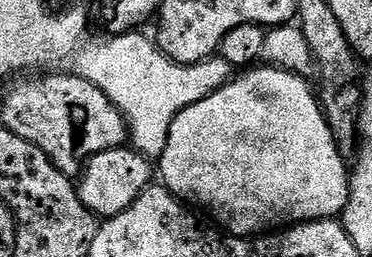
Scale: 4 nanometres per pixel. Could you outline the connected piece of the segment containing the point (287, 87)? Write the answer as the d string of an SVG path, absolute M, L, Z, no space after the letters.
M254 66L241 74L235 75L223 88L216 90L208 98L185 108L172 122L168 142L164 146L160 157L160 163L162 163L162 168L160 164L160 180L162 176L161 183L164 187L187 205L193 206L195 209L203 208L207 212L205 215L215 225L225 229L231 236L253 238L273 233L275 230L285 230L296 224L311 224L314 220L332 220L341 217L350 201L352 172L348 167L347 157L343 156L342 151L338 149L338 143L328 126L326 114L322 110L315 89L313 92L302 80L305 79L297 72L286 72L282 68L273 66Z

